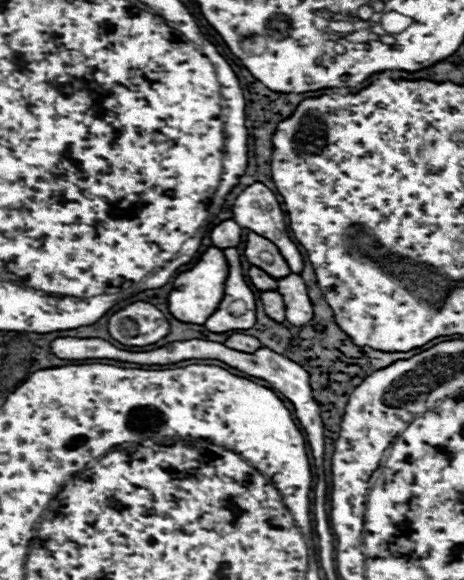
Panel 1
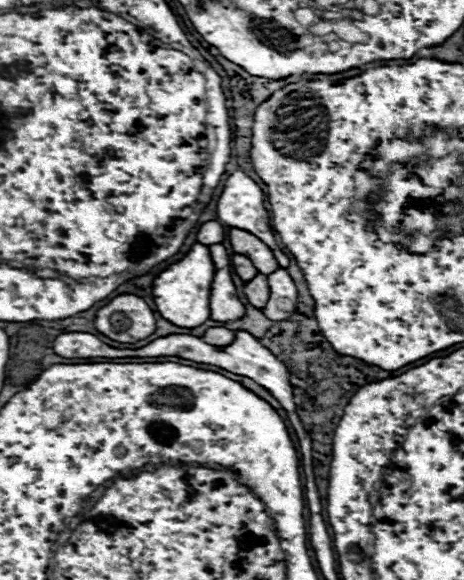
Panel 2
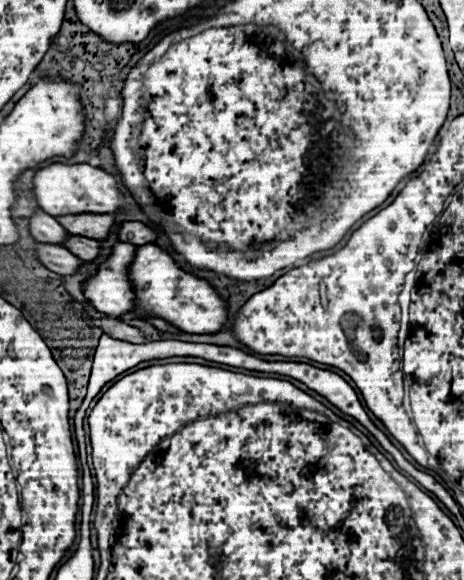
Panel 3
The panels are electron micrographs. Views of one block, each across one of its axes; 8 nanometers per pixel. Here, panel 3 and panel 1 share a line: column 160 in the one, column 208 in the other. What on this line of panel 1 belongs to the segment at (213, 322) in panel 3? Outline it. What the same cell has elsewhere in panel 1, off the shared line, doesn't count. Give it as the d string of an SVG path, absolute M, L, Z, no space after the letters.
M212 246L208 248L202 258L196 262L194 268L190 268L188 272L182 272L176 280L174 280L174 290L168 296L168 308L172 312L172 316L180 322L188 322L188 324L204 324L214 310L218 308L222 296L224 296L224 286L226 286L226 276L228 276L228 262L226 256L222 256L222 250Z

